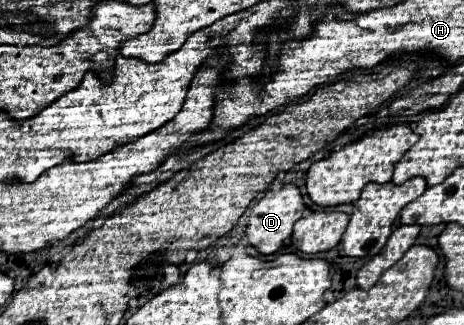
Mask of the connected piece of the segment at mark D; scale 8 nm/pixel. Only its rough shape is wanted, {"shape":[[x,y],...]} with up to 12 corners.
{"shape":[[294,184],[270,190],[252,208],[248,242],[274,254],[304,214]]}

